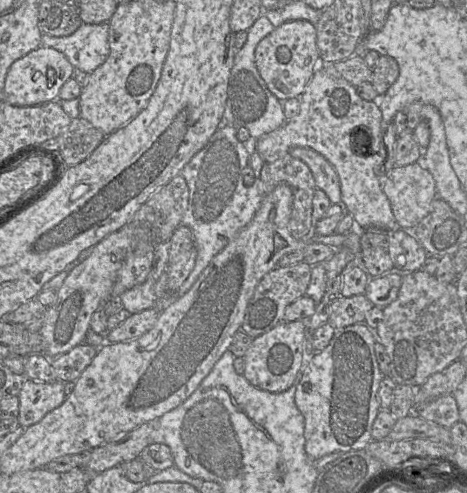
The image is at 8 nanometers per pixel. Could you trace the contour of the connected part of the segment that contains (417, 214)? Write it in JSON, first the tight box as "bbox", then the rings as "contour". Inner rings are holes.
{"bbox":[382,163,438,228],"contour":[[[417,163],[395,166],[383,178],[382,189],[400,228],[415,228],[438,196],[433,176]]]}

